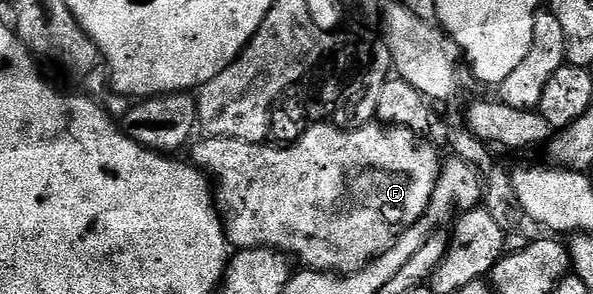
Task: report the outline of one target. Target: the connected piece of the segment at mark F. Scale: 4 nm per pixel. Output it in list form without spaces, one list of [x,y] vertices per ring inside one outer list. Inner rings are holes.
[[[333,123],[312,125],[305,130],[307,133],[295,145],[290,145],[287,149],[277,149],[276,146],[270,145],[271,143],[253,145],[247,141],[206,135],[201,138],[203,141],[195,140],[193,142],[192,148],[189,150],[189,153],[191,152],[189,160],[201,169],[212,182],[212,193],[216,198],[216,208],[222,218],[222,227],[226,230],[226,240],[235,250],[276,249],[279,253],[287,254],[291,258],[299,257],[305,268],[316,269],[320,273],[337,273],[339,275],[358,273],[368,262],[375,261],[398,236],[404,231],[408,231],[408,227],[416,224],[428,211],[432,191],[436,191],[436,183],[438,182],[440,168],[438,153],[426,142],[425,136],[413,133],[410,129],[383,127],[378,123],[371,123],[351,130],[339,129]]]

